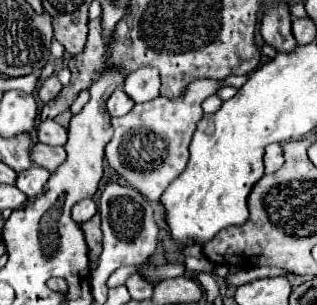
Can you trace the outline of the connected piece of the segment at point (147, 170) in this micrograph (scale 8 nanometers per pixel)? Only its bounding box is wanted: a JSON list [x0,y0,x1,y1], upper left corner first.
[106,75,248,201]

